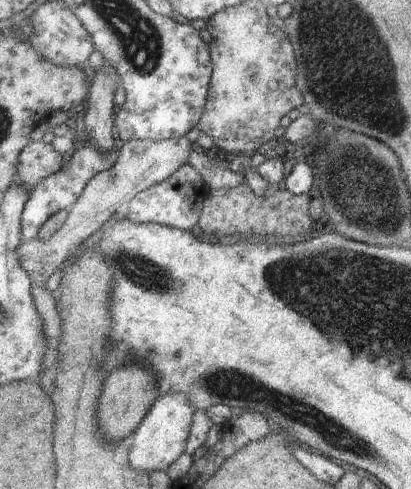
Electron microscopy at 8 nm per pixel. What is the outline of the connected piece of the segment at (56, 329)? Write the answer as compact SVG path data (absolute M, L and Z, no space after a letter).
M179 136L170 140L131 140L125 143L119 150L117 162L105 170L97 174L87 184L85 191L78 202L70 208L69 218L67 222L57 234L53 234L49 240L23 240L19 244L19 262L21 262L23 270L29 274L32 280L32 293L37 303L39 313L42 314L46 325L46 336L50 342L61 340L63 334L63 326L58 312L58 302L56 293L47 290L49 278L64 266L65 260L73 256L73 252L95 232L99 231L103 224L111 220L111 216L126 210L126 207L141 192L165 182L178 172L185 164L189 163L191 156L191 145L193 140L186 136Z

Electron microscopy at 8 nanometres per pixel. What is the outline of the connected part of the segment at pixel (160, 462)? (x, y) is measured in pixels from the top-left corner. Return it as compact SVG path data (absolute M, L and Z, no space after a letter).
M177 392L165 394L155 402L150 415L139 426L137 432L130 439L131 466L139 472L167 471L181 454L186 454L188 440L194 424L195 408L187 396Z

